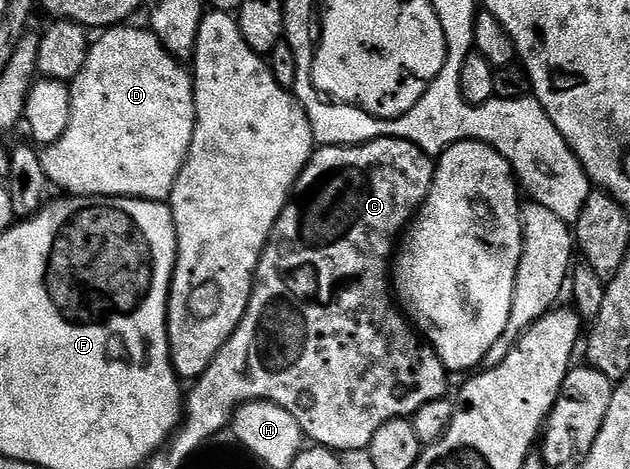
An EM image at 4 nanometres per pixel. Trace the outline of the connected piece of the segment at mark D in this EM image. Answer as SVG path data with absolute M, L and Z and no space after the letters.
M121 24L103 31L100 39L93 41L88 47L88 59L78 72L78 76L70 83L72 92L72 107L70 108L70 124L59 141L51 143L41 153L40 158L49 183L53 187L61 186L61 191L72 196L87 196L89 198L145 198L148 202L164 202L171 199L172 189L178 180L178 172L184 167L184 161L188 159L190 144L194 136L194 124L196 123L196 109L194 108L194 88L192 87L193 75L183 70L181 63L166 52L166 48L151 29L139 30L133 24Z

